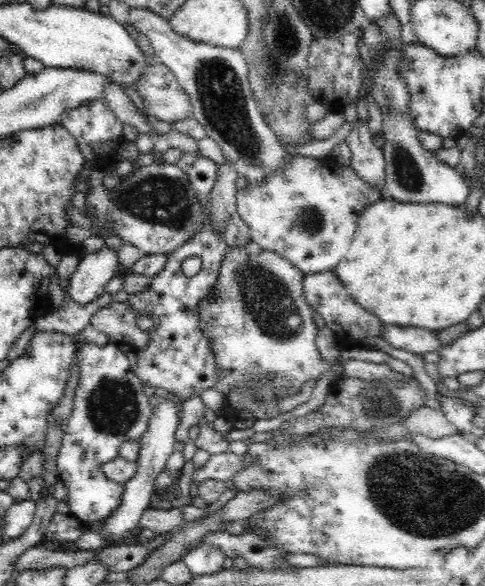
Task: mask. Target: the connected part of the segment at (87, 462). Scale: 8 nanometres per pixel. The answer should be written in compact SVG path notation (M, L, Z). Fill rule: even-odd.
M79 341L75 353L78 365L78 385L57 454L57 476L68 488L66 499L70 514L84 524L108 519L120 504L123 484L100 473L98 464L116 458L118 446L124 440L136 440L146 432L152 405L144 393L143 384L131 372L130 360L118 345L108 342L99 346Z

